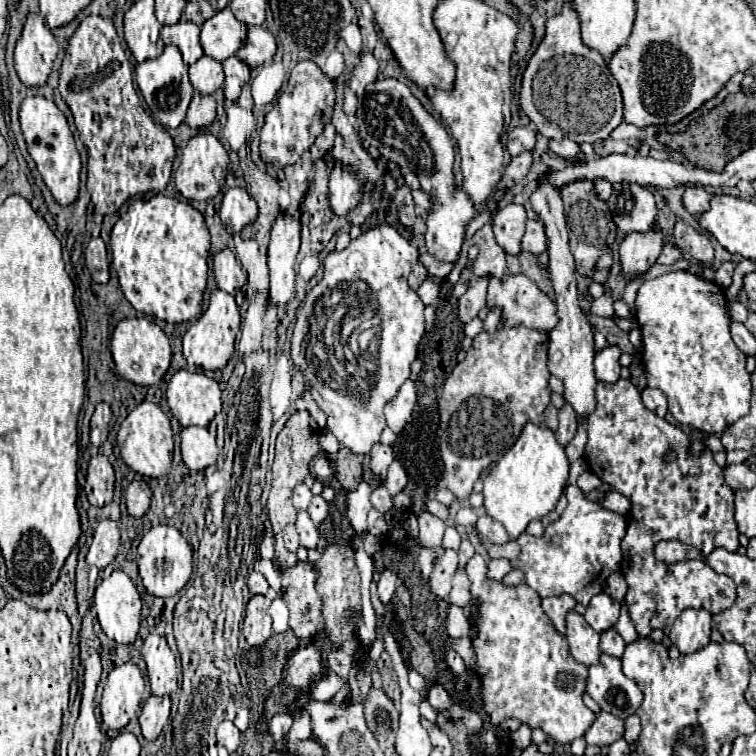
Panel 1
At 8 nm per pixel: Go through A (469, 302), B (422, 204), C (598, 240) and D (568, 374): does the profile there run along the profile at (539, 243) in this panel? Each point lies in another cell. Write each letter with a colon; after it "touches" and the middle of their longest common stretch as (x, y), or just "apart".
A: apart
B: apart
C: apart
D: touches (544, 231)

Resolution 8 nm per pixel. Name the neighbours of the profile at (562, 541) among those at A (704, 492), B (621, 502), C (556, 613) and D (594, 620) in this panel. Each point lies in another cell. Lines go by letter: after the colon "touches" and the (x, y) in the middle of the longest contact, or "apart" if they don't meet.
A: touches (621, 541)
B: touches (609, 509)
C: touches (561, 594)
D: touches (593, 597)

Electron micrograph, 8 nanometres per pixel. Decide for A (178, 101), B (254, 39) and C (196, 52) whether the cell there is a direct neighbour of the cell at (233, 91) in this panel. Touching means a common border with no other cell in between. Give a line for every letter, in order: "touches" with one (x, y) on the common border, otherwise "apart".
A: apart
B: touches (244, 62)
C: apart

